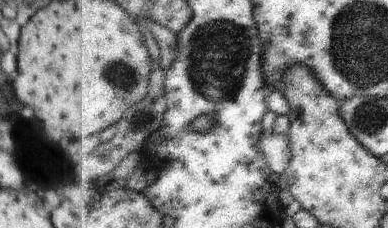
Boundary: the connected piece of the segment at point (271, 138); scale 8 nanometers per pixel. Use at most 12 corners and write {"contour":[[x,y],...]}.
{"contour":[[263,130],[258,146],[284,176],[294,160],[291,134]]}

